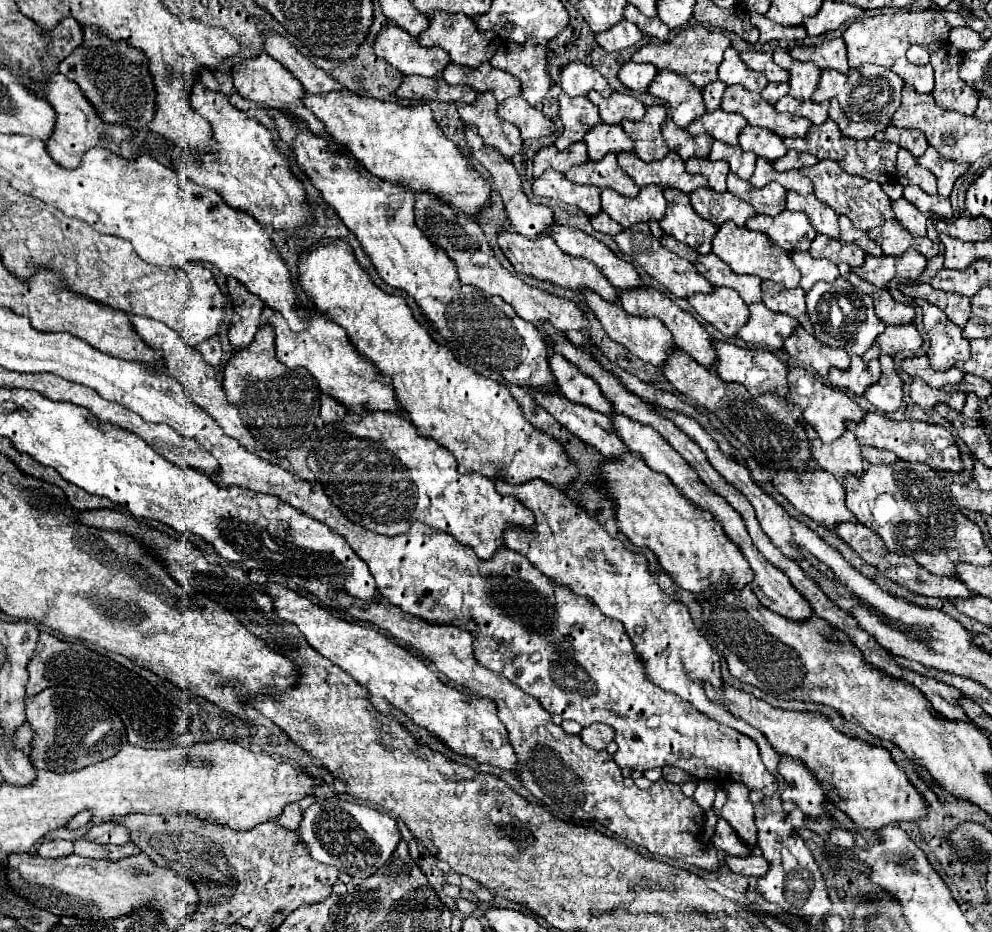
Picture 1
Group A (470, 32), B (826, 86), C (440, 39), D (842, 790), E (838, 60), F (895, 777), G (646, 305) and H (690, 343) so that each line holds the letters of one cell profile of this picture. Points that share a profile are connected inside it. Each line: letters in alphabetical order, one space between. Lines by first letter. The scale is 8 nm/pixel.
A C
B
D F
E
G H

